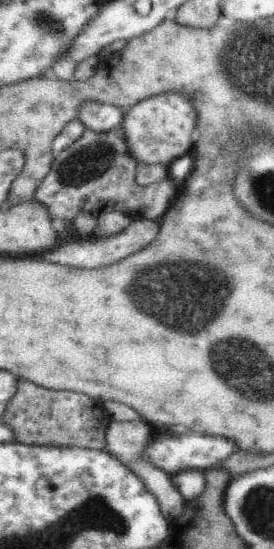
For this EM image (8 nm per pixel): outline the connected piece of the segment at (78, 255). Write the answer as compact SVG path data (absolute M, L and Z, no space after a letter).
M133 218L131 225L117 235L109 237L97 237L93 235L93 239L79 239L79 241L67 241L67 243L59 243L59 247L47 250L41 255L43 261L51 261L51 263L61 263L61 265L69 265L69 267L103 267L103 265L113 265L115 261L121 261L125 257L129 257L129 253L137 253L141 249L145 249L147 245L151 245L153 240L160 234L161 221L147 218Z

